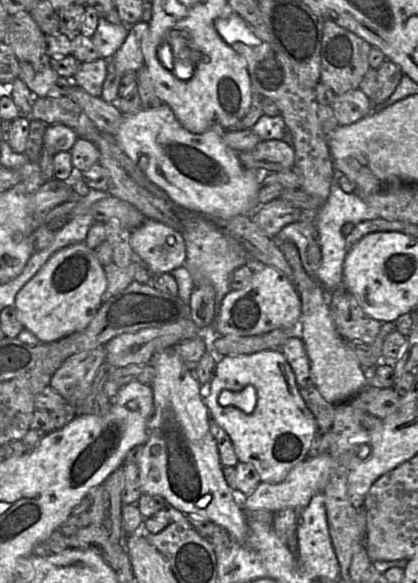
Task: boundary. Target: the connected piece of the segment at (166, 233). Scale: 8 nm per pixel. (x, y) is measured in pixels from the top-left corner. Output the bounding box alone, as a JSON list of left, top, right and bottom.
[131,220,186,273]

